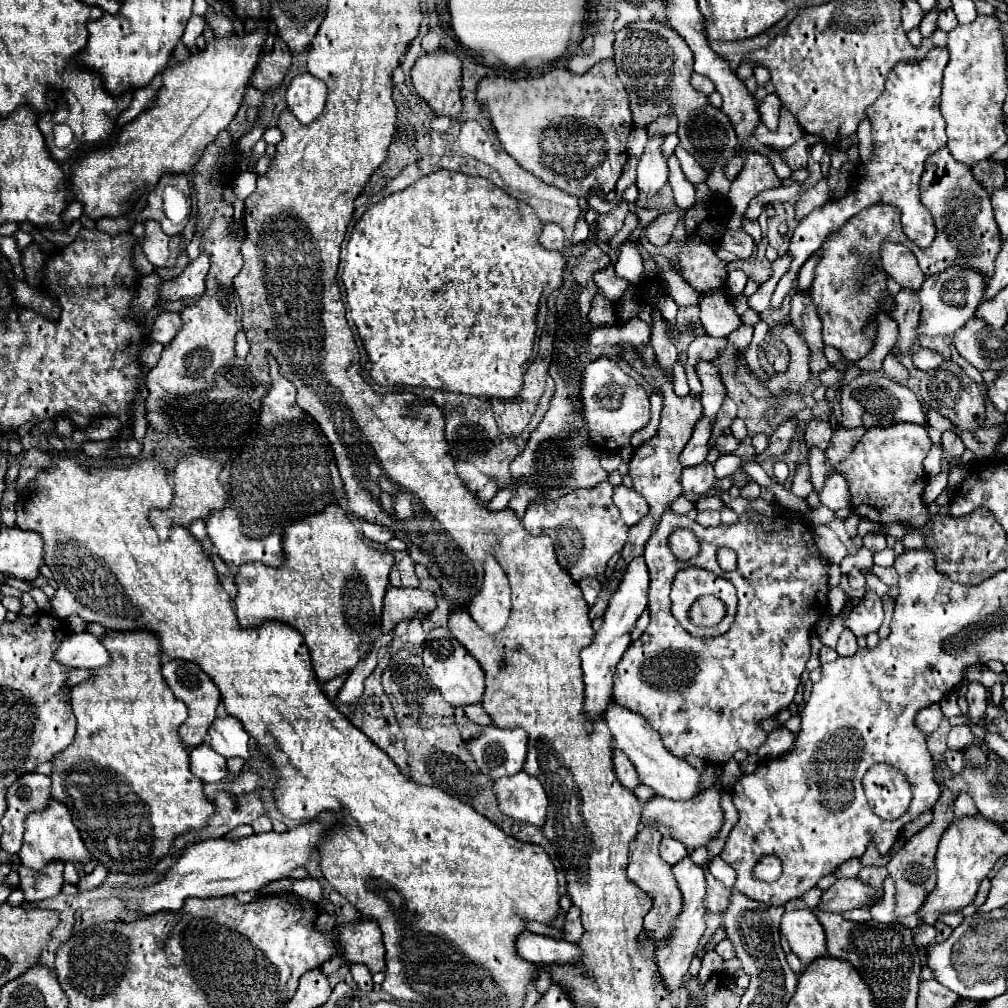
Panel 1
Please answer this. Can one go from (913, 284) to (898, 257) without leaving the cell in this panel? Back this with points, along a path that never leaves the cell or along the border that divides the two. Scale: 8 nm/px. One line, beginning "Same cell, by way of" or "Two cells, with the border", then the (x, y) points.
Same cell, by way of (910, 272)

